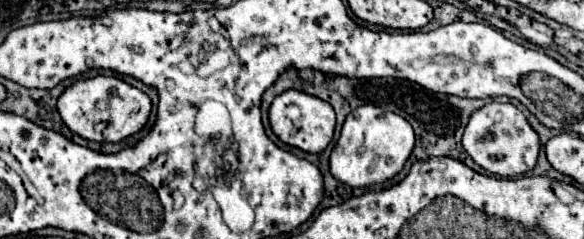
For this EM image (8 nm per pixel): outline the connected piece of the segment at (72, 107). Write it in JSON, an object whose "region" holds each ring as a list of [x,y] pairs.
{"region":[[[96,76],[82,80],[64,90],[58,98],[58,112],[66,126],[84,140],[94,142],[122,142],[144,128],[152,110],[150,98],[116,76]]]}

